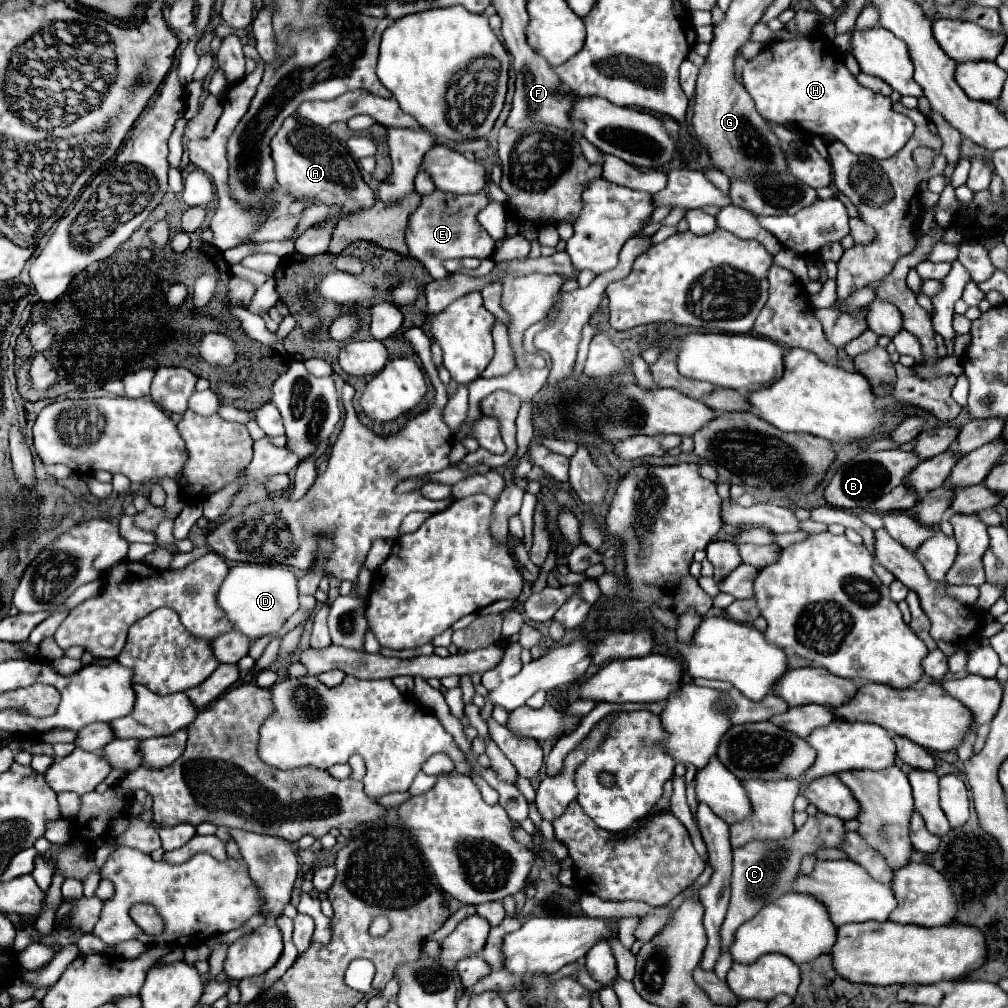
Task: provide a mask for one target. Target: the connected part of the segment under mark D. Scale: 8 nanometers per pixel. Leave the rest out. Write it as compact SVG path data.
M235 564L225 578L225 584L219 588L217 602L233 620L235 628L257 640L267 634L275 634L299 610L297 598L297 578L287 566L263 566L263 564Z

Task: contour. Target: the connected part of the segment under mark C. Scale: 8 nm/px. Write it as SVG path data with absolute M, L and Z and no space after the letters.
M827 814L809 816L801 830L795 830L789 838L783 840L751 840L739 848L733 848L733 872L731 872L731 902L727 910L727 918L721 926L721 956L715 964L715 972L721 980L731 968L729 946L735 940L737 928L751 920L765 904L789 894L799 876L799 866L803 856L815 856L819 848L839 848L845 840L845 822L841 818L833 818Z

